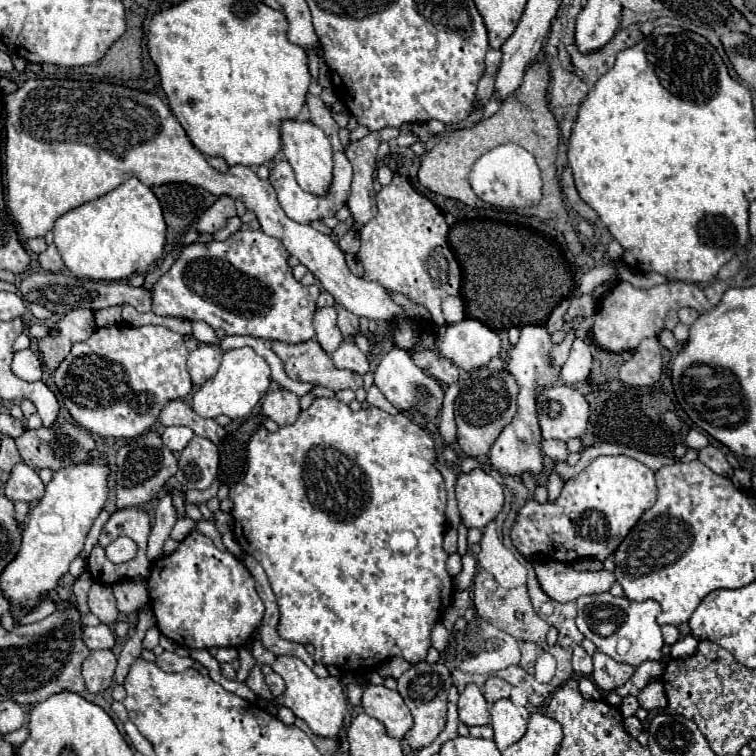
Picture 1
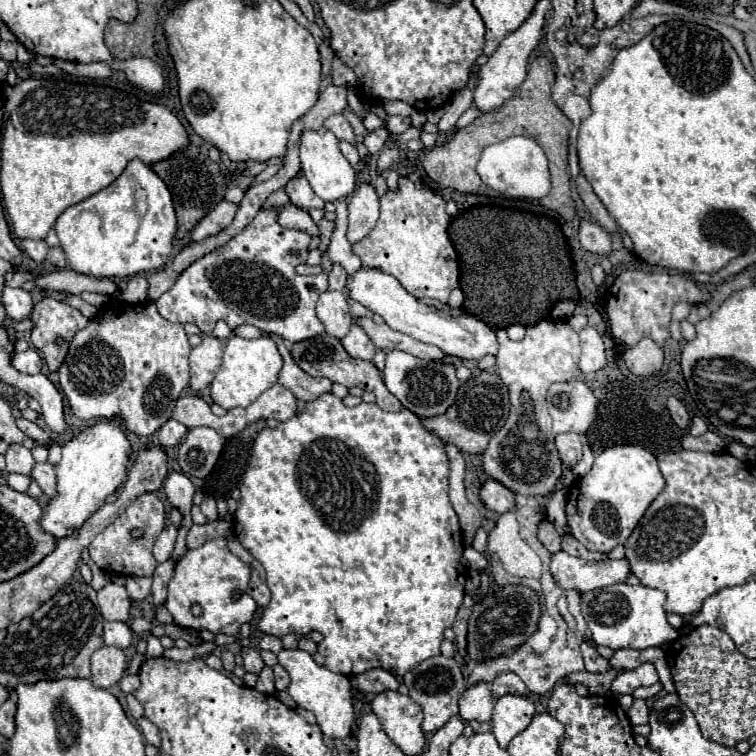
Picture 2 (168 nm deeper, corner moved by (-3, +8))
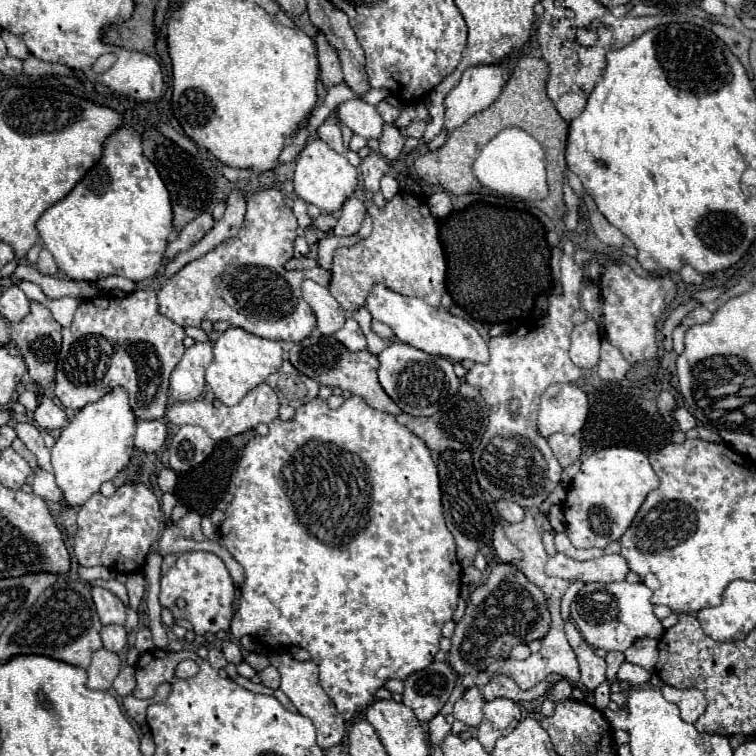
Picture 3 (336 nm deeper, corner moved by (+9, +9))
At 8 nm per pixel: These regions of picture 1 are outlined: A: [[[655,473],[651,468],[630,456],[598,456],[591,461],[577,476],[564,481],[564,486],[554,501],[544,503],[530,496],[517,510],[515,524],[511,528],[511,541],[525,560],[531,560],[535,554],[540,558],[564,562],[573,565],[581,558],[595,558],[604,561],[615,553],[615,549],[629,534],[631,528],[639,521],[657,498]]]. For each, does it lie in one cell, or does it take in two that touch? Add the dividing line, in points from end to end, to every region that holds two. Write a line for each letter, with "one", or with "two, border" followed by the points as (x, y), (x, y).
A: one

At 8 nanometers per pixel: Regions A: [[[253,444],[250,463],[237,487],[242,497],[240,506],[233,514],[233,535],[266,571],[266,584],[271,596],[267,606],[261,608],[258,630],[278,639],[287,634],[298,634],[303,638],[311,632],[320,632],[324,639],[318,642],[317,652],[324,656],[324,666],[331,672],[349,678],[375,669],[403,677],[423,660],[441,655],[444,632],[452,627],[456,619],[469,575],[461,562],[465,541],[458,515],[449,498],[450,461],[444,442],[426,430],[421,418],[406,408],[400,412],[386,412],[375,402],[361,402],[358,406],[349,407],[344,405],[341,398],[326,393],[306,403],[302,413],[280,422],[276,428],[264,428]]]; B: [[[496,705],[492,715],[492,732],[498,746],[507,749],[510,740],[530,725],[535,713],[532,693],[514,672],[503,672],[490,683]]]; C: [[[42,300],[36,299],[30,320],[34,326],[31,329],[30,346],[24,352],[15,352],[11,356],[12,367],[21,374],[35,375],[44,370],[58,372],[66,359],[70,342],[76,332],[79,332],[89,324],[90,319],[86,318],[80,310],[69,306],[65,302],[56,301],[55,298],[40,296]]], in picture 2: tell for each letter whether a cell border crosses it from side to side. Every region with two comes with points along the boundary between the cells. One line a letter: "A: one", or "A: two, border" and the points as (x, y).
A: one
B: two, border (531, 698), (514, 693), (505, 693), (497, 699)
C: two, border (30, 346), (40, 355), (45, 369)

